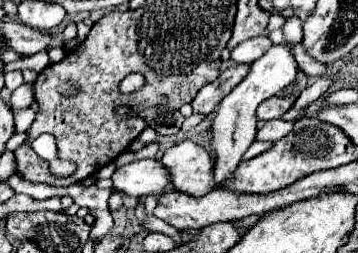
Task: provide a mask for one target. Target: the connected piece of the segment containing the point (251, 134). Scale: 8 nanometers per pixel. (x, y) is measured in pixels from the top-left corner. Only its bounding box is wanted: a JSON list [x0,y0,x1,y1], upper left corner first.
[212,17,304,185]

